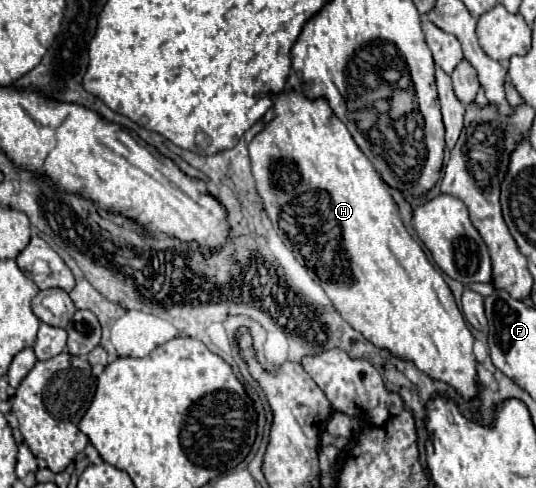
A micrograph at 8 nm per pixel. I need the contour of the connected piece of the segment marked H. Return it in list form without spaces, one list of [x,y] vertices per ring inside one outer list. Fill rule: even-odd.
[[[289,92],[273,96],[273,102],[277,116],[251,140],[249,156],[263,208],[283,244],[315,276],[353,330],[359,330],[359,334],[391,356],[407,358],[407,362],[429,378],[447,382],[463,402],[479,398],[477,360],[473,356],[475,338],[449,286],[427,260],[423,248],[405,230],[391,188],[375,172],[327,100],[309,100],[299,92]]]

